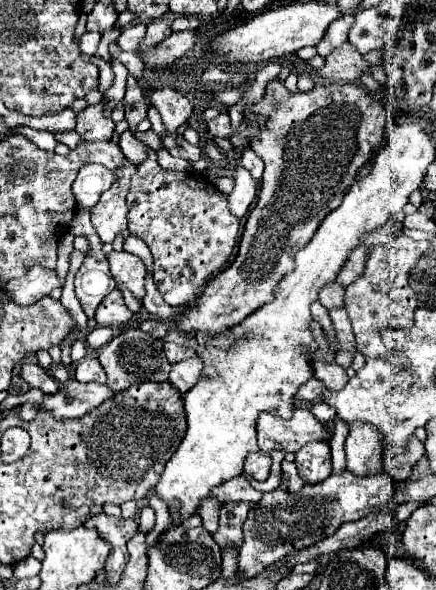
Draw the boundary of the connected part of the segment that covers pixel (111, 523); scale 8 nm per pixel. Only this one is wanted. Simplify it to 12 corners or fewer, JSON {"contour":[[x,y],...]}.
{"contour":[[107,516],[99,530],[111,544],[107,564],[127,564],[127,542],[137,532],[133,518]]}

